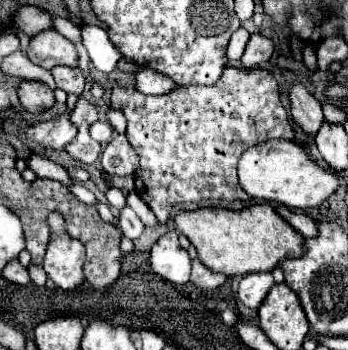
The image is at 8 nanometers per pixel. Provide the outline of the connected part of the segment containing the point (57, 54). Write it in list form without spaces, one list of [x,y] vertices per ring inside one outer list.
[[[42,31],[36,37],[30,39],[26,55],[32,63],[52,69],[56,65],[70,65],[74,67],[78,63],[78,53],[72,41],[68,41],[58,31]]]

